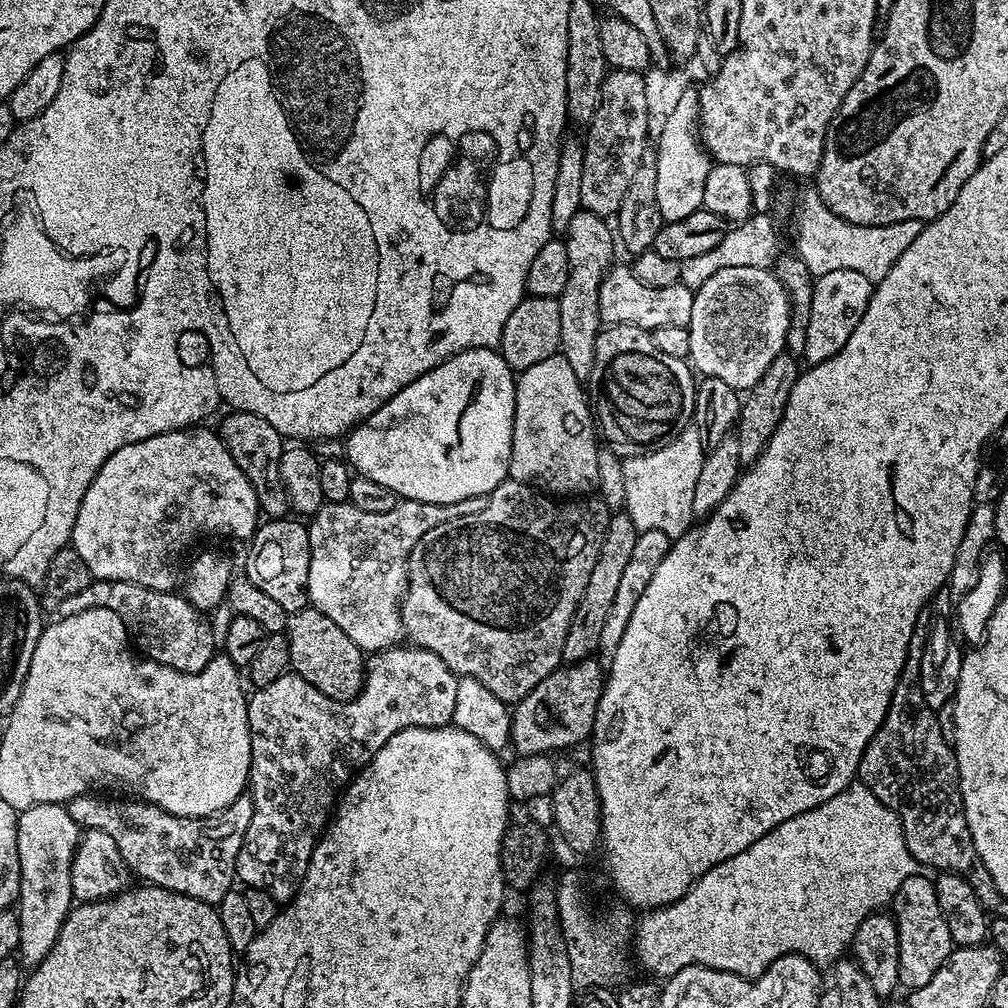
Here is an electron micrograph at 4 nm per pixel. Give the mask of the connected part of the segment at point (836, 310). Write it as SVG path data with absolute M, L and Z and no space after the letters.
M830 270L830 274L815 277L810 302L810 322L806 322L806 350L803 359L809 365L834 358L856 334L858 322L864 320L866 306L872 297L873 281L867 280L858 270Z

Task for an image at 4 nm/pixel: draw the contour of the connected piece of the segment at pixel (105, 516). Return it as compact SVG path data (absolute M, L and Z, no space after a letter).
M189 426L179 432L158 434L142 442L122 446L98 470L86 490L72 527L70 546L86 562L97 580L134 582L150 590L170 592L177 587L176 559L188 536L195 532L213 532L216 536L233 536L251 541L262 513L258 498L242 470L230 458L219 435L208 426Z

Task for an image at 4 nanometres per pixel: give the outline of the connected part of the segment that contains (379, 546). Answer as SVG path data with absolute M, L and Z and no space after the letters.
M487 496L466 498L453 504L427 504L417 500L401 499L394 510L386 510L386 514L369 514L366 510L358 510L353 504L324 503L311 517L307 525L308 542L310 544L310 568L308 570L308 599L311 607L316 608L350 642L354 642L365 654L383 652L391 648L401 639L400 602L404 599L404 590L408 587L408 559L422 534L434 530L442 522L450 522L454 518L462 518L470 514L478 514L486 507Z

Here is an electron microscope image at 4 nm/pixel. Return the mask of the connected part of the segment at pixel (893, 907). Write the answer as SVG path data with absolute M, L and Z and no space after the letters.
M923 874L906 878L894 894L890 905L890 915L898 926L898 978L899 987L904 990L921 988L938 974L940 967L948 960L954 947L950 930L946 930L946 918L938 910L936 885Z

